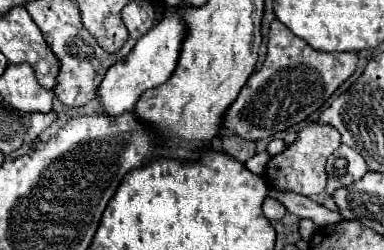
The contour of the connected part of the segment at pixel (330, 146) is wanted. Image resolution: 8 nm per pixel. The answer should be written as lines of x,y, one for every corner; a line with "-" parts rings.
309,123
297,133
297,139
287,145
287,149
275,157
269,159
265,167
265,179
269,189
281,189
281,191
293,191
301,195
315,195
325,189
327,175
325,175
325,161
327,157
337,151
341,145
341,137
337,129
331,125
321,125
321,123

